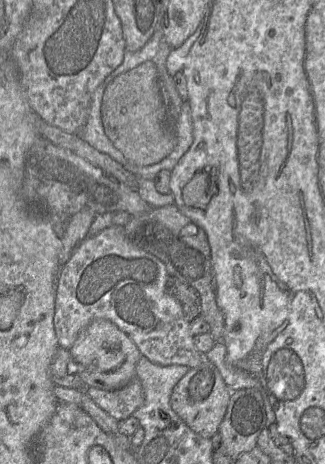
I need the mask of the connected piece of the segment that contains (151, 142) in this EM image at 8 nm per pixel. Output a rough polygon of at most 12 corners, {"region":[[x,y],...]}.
{"region":[[153,60],[116,76],[105,133],[136,166],[176,146]]}

